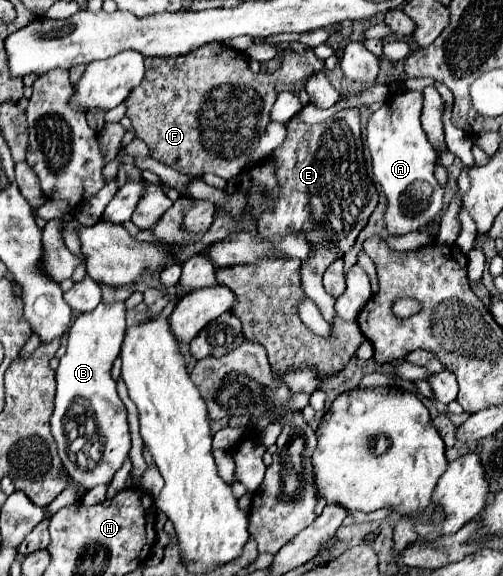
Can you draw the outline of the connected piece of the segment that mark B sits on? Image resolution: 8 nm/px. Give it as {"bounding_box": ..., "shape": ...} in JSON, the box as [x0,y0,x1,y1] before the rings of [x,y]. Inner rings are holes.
{"bounding_box":[50,301,130,489],"shape":[[[122,301],[100,303],[94,311],[76,317],[68,329],[66,355],[56,369],[56,399],[50,417],[50,433],[68,475],[84,489],[108,485],[114,471],[130,453],[130,431],[126,407],[118,397],[116,381],[110,377],[114,359],[126,335],[126,307]]]}

